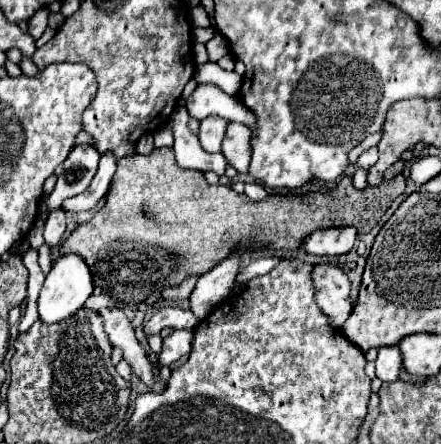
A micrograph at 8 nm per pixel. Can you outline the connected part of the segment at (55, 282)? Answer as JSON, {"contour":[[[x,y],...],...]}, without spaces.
{"contour":[[[75,253],[63,255],[53,263],[51,271],[45,277],[45,285],[41,289],[39,303],[37,303],[39,305],[39,319],[45,323],[57,323],[63,317],[69,317],[77,309],[81,309],[91,293],[93,293],[93,277],[91,277],[87,263]]]}

